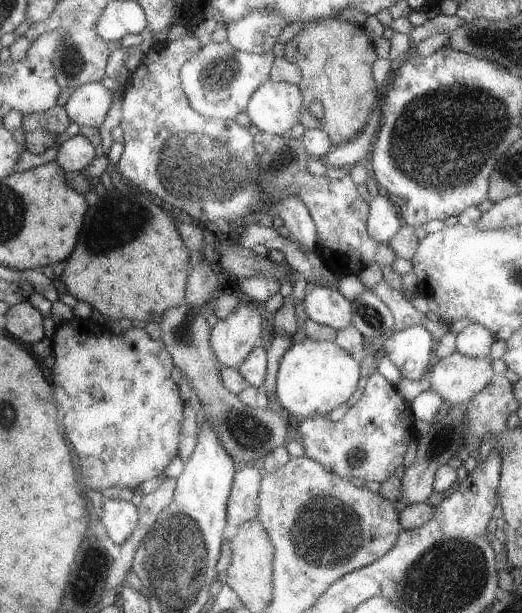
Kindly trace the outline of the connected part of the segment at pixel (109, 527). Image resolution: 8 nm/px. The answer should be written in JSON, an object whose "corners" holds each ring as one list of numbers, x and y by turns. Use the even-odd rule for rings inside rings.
{"corners":[[104,500,98,516,104,526,106,536,114,544,122,544,136,526,137,507,130,501]]}

